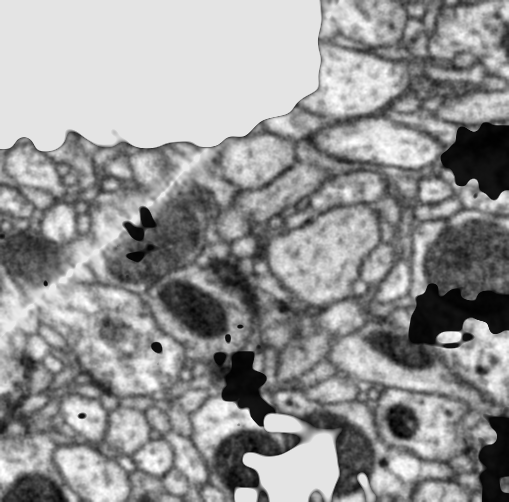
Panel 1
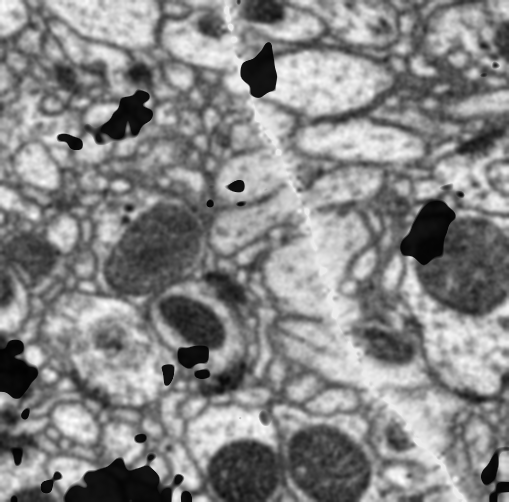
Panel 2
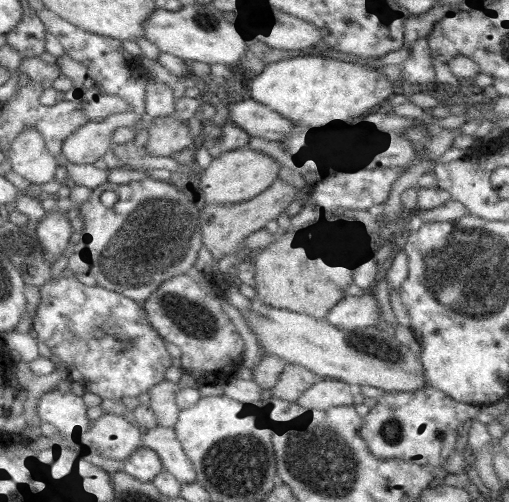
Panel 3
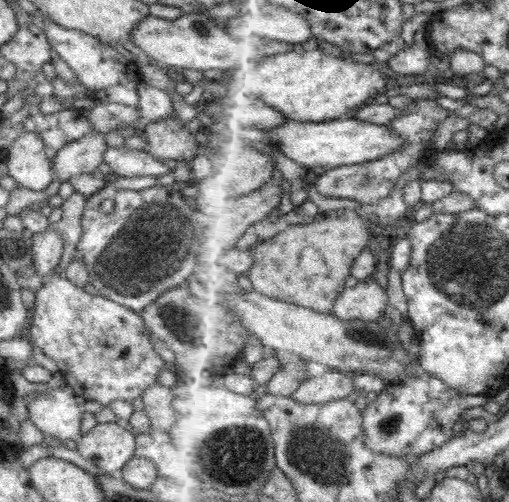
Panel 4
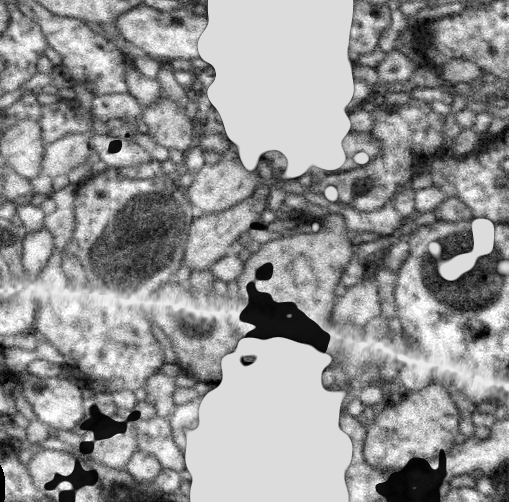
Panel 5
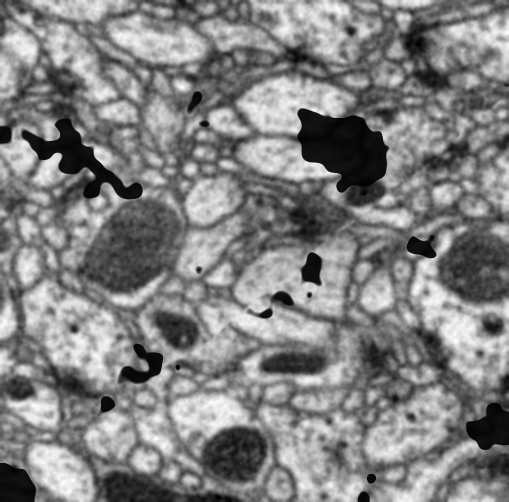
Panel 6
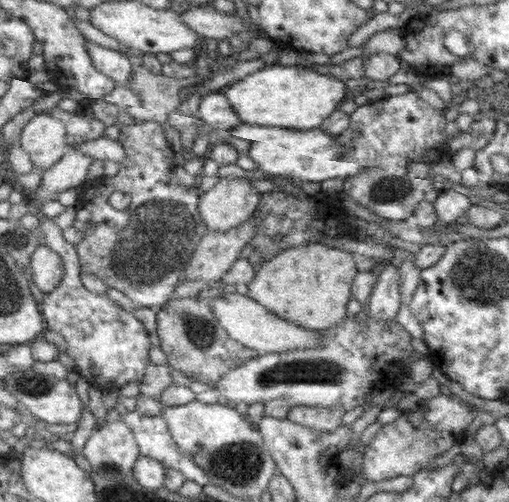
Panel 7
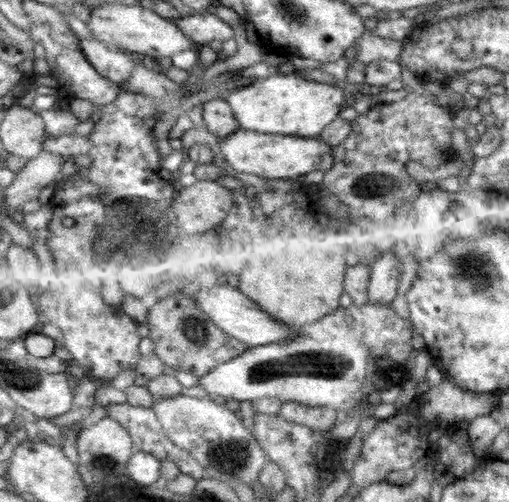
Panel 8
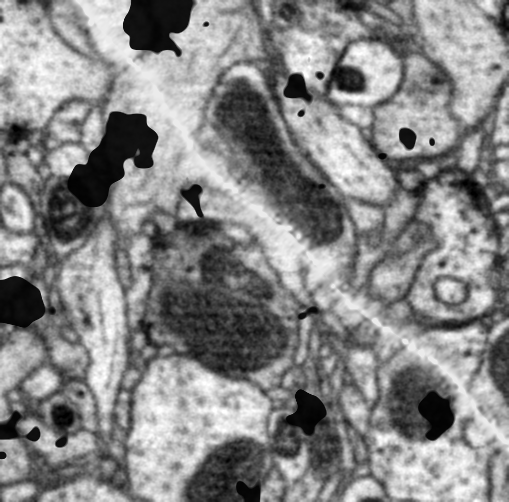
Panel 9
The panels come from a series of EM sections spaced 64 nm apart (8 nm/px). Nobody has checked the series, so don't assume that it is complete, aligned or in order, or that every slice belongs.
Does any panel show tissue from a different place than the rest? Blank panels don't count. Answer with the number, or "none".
9

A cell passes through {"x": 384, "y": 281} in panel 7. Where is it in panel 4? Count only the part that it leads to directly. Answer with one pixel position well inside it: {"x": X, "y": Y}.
{"x": 365, "y": 302}

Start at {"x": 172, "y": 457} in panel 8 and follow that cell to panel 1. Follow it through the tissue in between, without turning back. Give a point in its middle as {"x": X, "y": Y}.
{"x": 190, "y": 460}

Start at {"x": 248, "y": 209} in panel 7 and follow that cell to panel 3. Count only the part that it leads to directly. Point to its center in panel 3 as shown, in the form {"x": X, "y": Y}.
{"x": 236, "y": 176}

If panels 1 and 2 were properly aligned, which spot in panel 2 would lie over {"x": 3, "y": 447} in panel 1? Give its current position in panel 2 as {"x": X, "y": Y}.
{"x": 2, "y": 458}

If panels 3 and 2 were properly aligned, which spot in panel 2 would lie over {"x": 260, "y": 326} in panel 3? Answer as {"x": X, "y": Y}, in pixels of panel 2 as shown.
{"x": 263, "y": 333}

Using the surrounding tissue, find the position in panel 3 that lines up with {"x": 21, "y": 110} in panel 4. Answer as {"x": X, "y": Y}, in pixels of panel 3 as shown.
{"x": 22, "y": 102}

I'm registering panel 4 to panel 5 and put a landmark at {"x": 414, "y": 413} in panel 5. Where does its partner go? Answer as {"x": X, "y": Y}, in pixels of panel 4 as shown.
{"x": 409, "y": 404}

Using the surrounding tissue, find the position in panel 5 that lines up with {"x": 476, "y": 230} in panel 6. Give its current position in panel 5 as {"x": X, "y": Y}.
{"x": 461, "y": 235}

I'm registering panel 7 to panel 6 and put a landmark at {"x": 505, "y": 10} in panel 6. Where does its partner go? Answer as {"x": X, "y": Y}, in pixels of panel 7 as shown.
{"x": 501, "y": 0}

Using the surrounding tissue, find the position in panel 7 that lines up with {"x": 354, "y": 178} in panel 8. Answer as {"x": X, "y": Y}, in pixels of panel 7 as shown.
{"x": 375, "y": 182}

